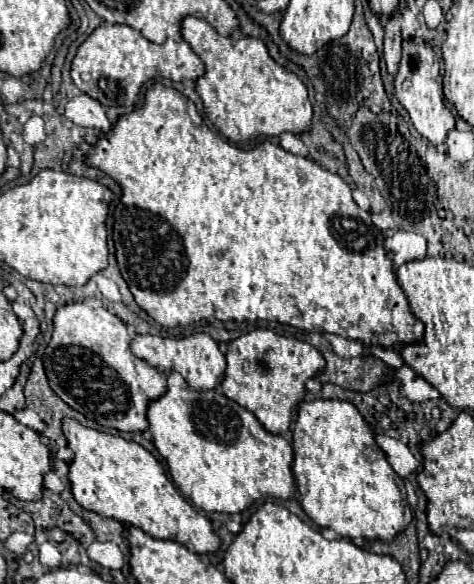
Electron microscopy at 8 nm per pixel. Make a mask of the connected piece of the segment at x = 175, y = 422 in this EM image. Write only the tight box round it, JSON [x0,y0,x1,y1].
[147,372,297,514]

